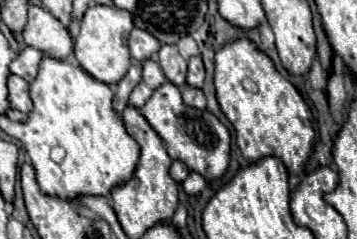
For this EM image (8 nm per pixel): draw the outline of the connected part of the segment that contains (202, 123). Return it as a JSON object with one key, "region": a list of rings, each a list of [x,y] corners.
{"region":[[[170,81],[158,87],[140,111],[152,125],[152,129],[162,137],[172,159],[184,161],[190,171],[200,173],[206,181],[216,181],[224,177],[230,165],[230,131],[216,115],[212,115],[208,109],[186,107],[180,89]]]}

